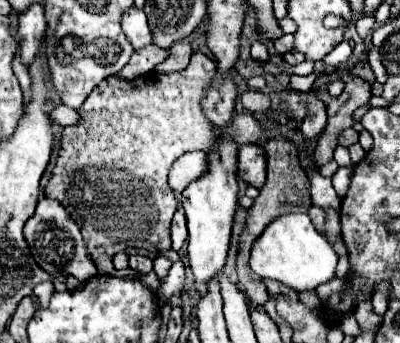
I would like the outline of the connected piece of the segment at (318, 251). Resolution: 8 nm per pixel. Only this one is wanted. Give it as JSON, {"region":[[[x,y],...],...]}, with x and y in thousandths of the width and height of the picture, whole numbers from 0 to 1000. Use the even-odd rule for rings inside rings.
{"region":[[[710,624],[690,636],[640,694],[625,735],[625,781],[650,810],[680,810],[710,822],[720,840],[740,851],[785,845],[790,834],[835,810],[840,764],[845,764],[845,741],[815,706],[815,694],[800,676],[790,676],[770,624]]]}

